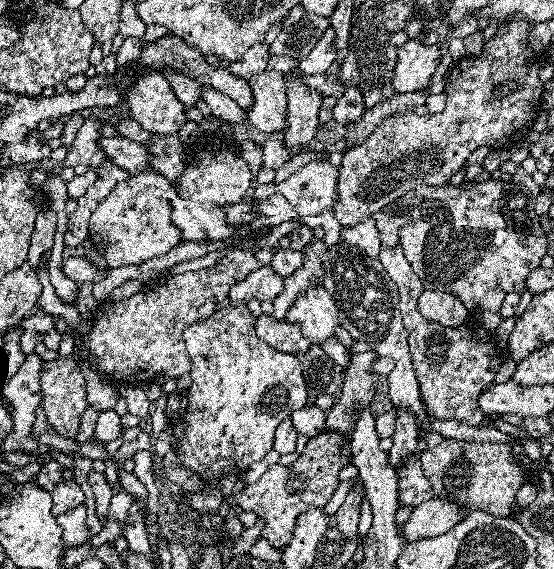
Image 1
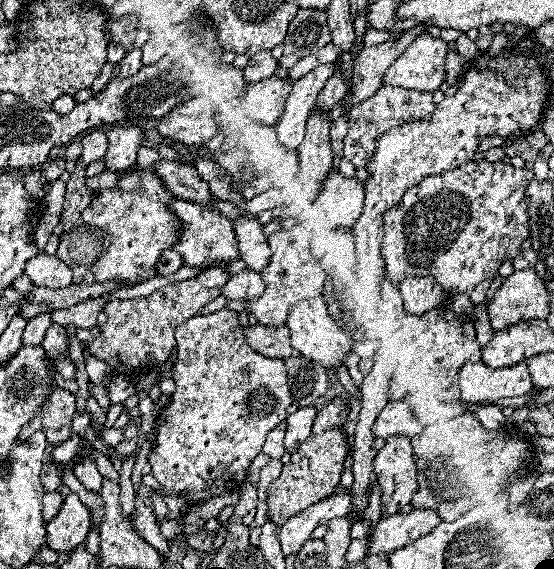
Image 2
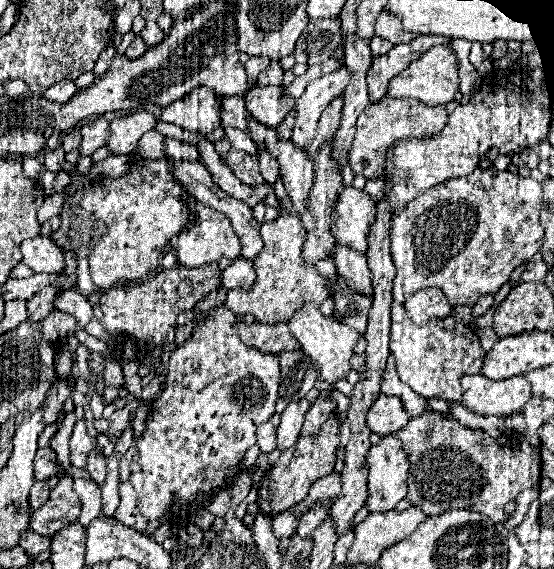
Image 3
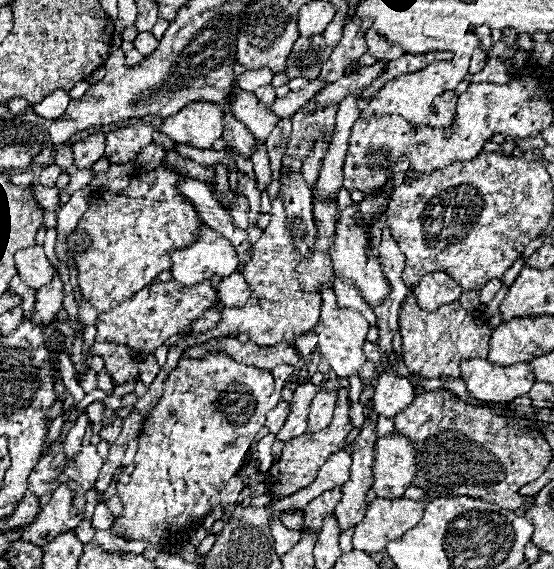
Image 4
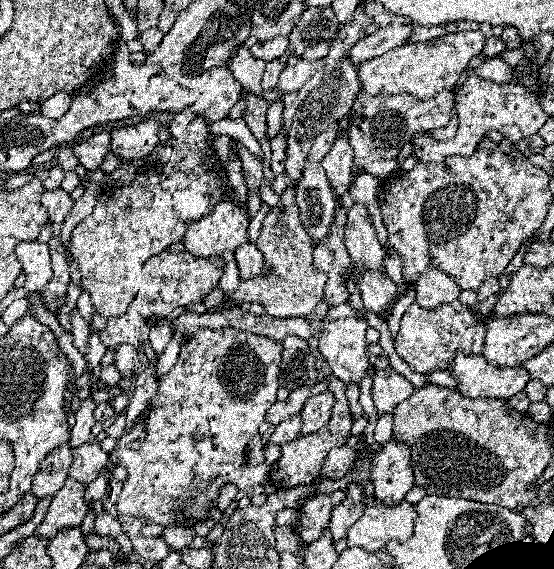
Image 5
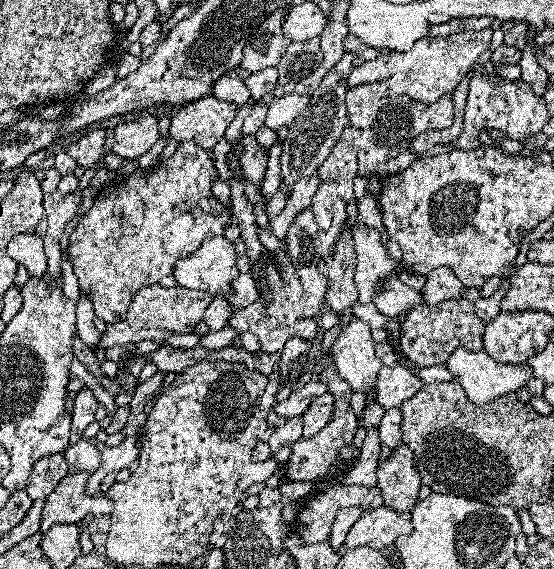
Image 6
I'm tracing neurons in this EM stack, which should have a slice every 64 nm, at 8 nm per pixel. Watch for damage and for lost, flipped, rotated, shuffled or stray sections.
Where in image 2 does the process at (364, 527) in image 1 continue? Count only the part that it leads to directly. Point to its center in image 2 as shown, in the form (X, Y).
(297, 532)

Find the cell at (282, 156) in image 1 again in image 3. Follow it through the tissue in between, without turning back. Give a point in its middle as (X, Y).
(316, 97)

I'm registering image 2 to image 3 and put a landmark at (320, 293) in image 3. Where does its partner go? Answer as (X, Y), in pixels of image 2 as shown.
(327, 298)

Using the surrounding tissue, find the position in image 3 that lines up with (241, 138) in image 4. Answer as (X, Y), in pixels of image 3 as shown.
(248, 124)

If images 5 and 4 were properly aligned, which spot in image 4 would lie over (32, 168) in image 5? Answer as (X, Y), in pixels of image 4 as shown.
(29, 167)

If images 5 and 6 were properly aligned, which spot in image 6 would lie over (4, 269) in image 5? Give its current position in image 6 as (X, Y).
(0, 271)

